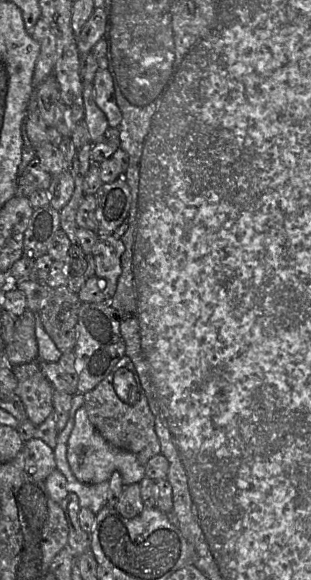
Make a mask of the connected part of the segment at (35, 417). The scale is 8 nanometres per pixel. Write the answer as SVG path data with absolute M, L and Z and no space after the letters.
M42 371L18 382L17 393L22 400L28 419L35 425L42 424L53 412L54 387Z

